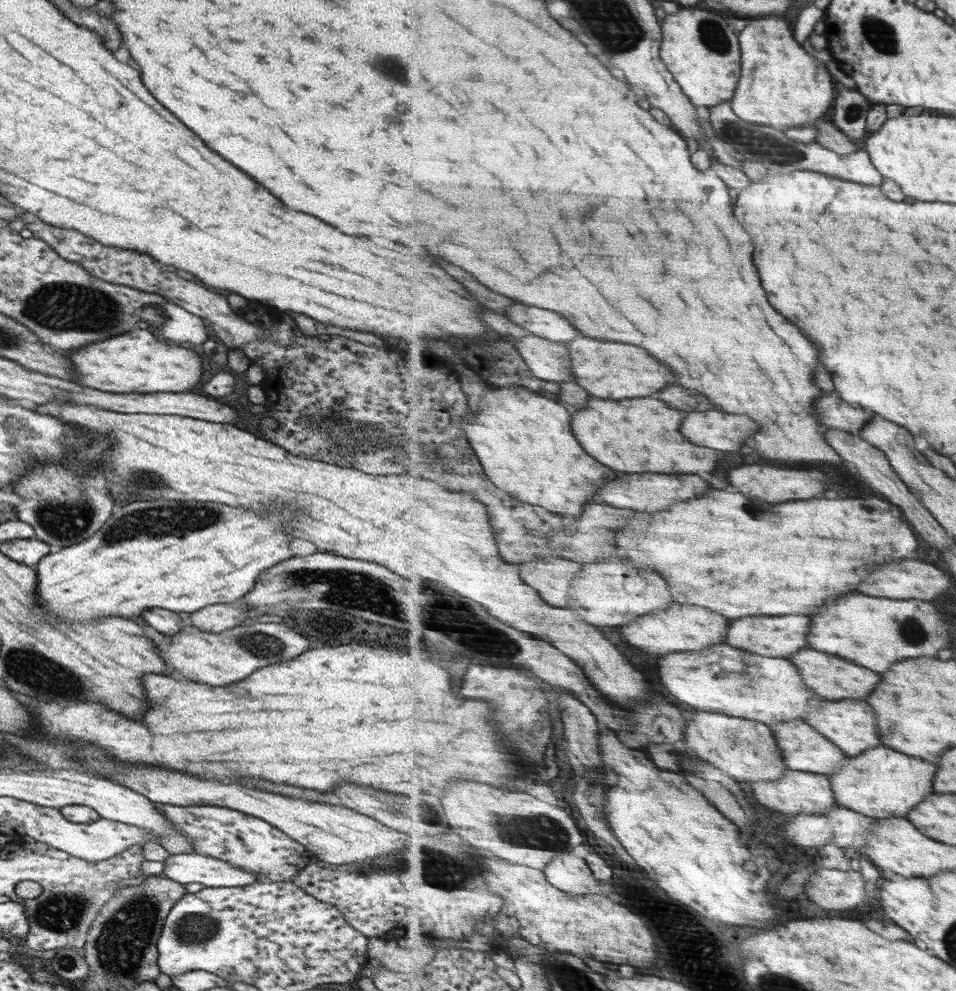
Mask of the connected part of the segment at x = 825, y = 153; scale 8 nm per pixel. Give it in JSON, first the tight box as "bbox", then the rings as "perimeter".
{"bbox":[710,102,884,186],"perimeter":[[[731,102],[710,107],[710,121],[719,140],[727,142],[734,151],[739,151],[748,159],[761,158],[772,172],[793,172],[797,170],[808,170],[822,172],[835,178],[859,182],[869,186],[882,186],[884,175],[873,164],[872,158],[867,150],[861,147],[857,152],[851,154],[839,154],[837,151],[829,150],[818,142],[802,143],[793,141],[783,134],[783,131],[773,126],[758,125],[743,121],[733,110]]]}

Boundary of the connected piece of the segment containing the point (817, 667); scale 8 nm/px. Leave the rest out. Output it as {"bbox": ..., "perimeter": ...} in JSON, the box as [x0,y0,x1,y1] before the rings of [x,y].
{"bbox":[791,650,881,701],"perimeter":[[[801,650],[801,654],[795,654],[791,659],[801,671],[803,680],[809,685],[809,690],[819,694],[829,701],[843,700],[844,698],[861,699],[869,698],[877,684],[881,682],[881,674],[873,670],[865,670],[863,666],[857,666],[853,662],[847,662],[843,658],[837,658],[833,654],[821,654],[817,650]]]}

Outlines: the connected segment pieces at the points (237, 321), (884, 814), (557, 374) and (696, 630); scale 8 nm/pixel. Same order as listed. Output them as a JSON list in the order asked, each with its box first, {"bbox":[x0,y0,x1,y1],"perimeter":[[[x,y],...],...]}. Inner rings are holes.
[{"bbox":[25,220,299,348],"perimeter":[[[35,220],[33,224],[27,224],[25,228],[30,230],[33,237],[46,242],[60,257],[80,264],[88,273],[91,273],[98,279],[113,284],[130,286],[131,288],[145,292],[159,293],[167,302],[175,304],[175,306],[180,306],[183,310],[197,315],[201,319],[207,320],[205,323],[209,332],[211,332],[213,336],[217,336],[217,339],[221,340],[225,346],[239,348],[239,346],[243,346],[246,342],[251,342],[255,338],[274,340],[279,346],[285,346],[291,345],[293,337],[299,334],[295,322],[293,322],[287,314],[281,314],[281,318],[268,329],[264,329],[262,326],[253,326],[253,324],[245,322],[243,318],[235,316],[235,314],[229,310],[225,298],[221,298],[221,296],[217,296],[217,294],[205,290],[203,286],[193,281],[181,279],[173,274],[173,272],[161,269],[159,262],[151,260],[151,258],[145,256],[145,254],[133,254],[133,252],[129,252],[129,250],[119,250],[119,248],[101,246],[99,242],[97,242],[97,246],[95,246],[95,240],[85,238],[85,236],[79,234],[79,232],[73,232],[73,230],[69,232],[69,230],[63,230],[63,228],[53,228],[53,226],[47,226],[47,224],[39,222],[39,220]]]},{"bbox":[829,746,937,818],"perimeter":[[[881,746],[866,750],[859,756],[851,756],[841,770],[829,774],[833,785],[836,799],[841,807],[856,810],[858,813],[870,816],[871,818],[903,818],[918,804],[921,804],[927,797],[933,794],[933,778],[937,774],[937,764],[925,762],[921,758],[909,756],[893,750],[892,748]]]},{"bbox":[512,334,576,383],"perimeter":[[[531,334],[512,340],[536,377],[558,383],[576,380],[568,343],[561,339],[553,342]]]},{"bbox":[621,604,732,654],"perimeter":[[[675,604],[667,612],[659,614],[647,614],[627,626],[621,626],[621,632],[625,638],[639,646],[645,652],[651,654],[673,654],[673,652],[685,652],[687,650],[703,650],[710,646],[726,642],[727,630],[729,630],[732,619],[725,615],[717,614],[713,610],[705,610],[703,606],[683,606]]]}]

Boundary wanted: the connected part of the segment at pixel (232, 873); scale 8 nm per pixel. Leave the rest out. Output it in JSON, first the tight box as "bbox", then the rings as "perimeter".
{"bbox":[161,853,259,888],"perimeter":[[[195,853],[168,855],[162,863],[161,876],[181,885],[199,882],[207,888],[241,887],[259,880],[256,873]]]}

